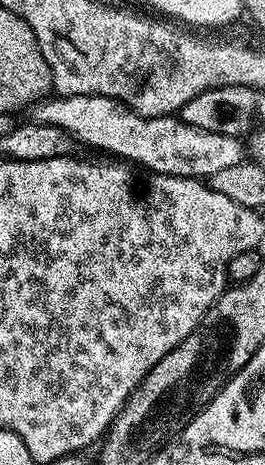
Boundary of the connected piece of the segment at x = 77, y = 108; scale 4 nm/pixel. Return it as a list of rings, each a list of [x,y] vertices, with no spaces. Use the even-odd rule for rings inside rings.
[[[69,94],[49,96],[35,103],[31,107],[30,113],[32,113],[30,114],[31,121],[54,124],[54,128],[62,128],[72,135],[79,145],[81,142],[82,145],[93,146],[96,150],[105,150],[108,153],[105,155],[129,164],[135,164],[137,167],[153,174],[210,180],[214,176],[214,172],[222,172],[223,169],[243,162],[246,158],[246,146],[240,138],[222,136],[218,132],[206,132],[202,128],[194,128],[178,116],[147,118],[131,110],[126,103],[110,96],[94,96],[93,94],[87,94],[86,96],[70,96]]]

